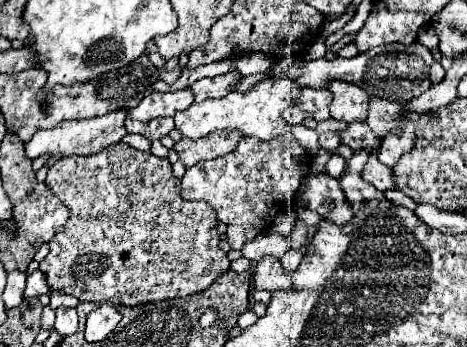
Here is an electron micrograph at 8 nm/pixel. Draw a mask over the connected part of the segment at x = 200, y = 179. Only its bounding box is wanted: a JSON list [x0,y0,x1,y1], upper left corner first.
[181,132,309,250]

